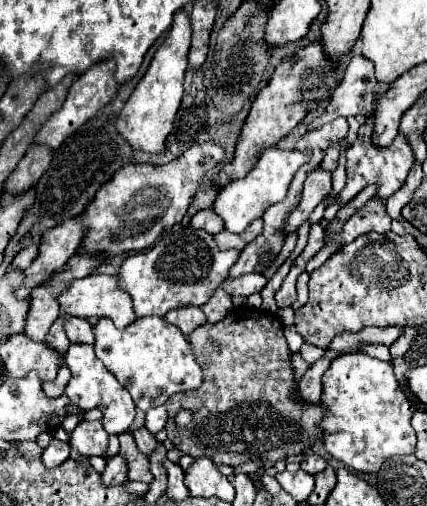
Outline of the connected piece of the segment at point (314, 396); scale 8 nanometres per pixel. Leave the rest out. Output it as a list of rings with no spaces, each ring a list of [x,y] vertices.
[[[321,358],[315,364],[311,364],[311,368],[301,376],[299,380],[299,390],[301,390],[301,398],[309,398],[309,402],[319,402],[321,392],[323,392],[323,384],[321,384],[321,376],[325,374],[325,370],[329,368],[329,360]]]

